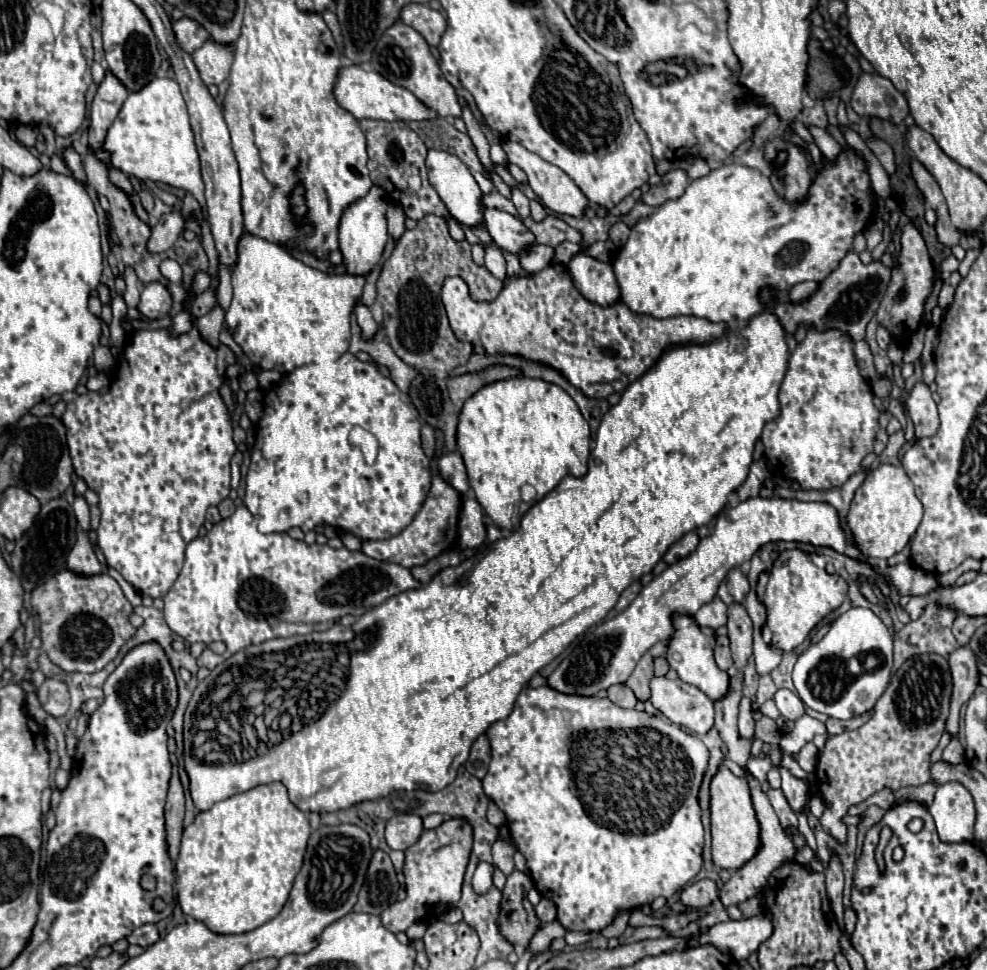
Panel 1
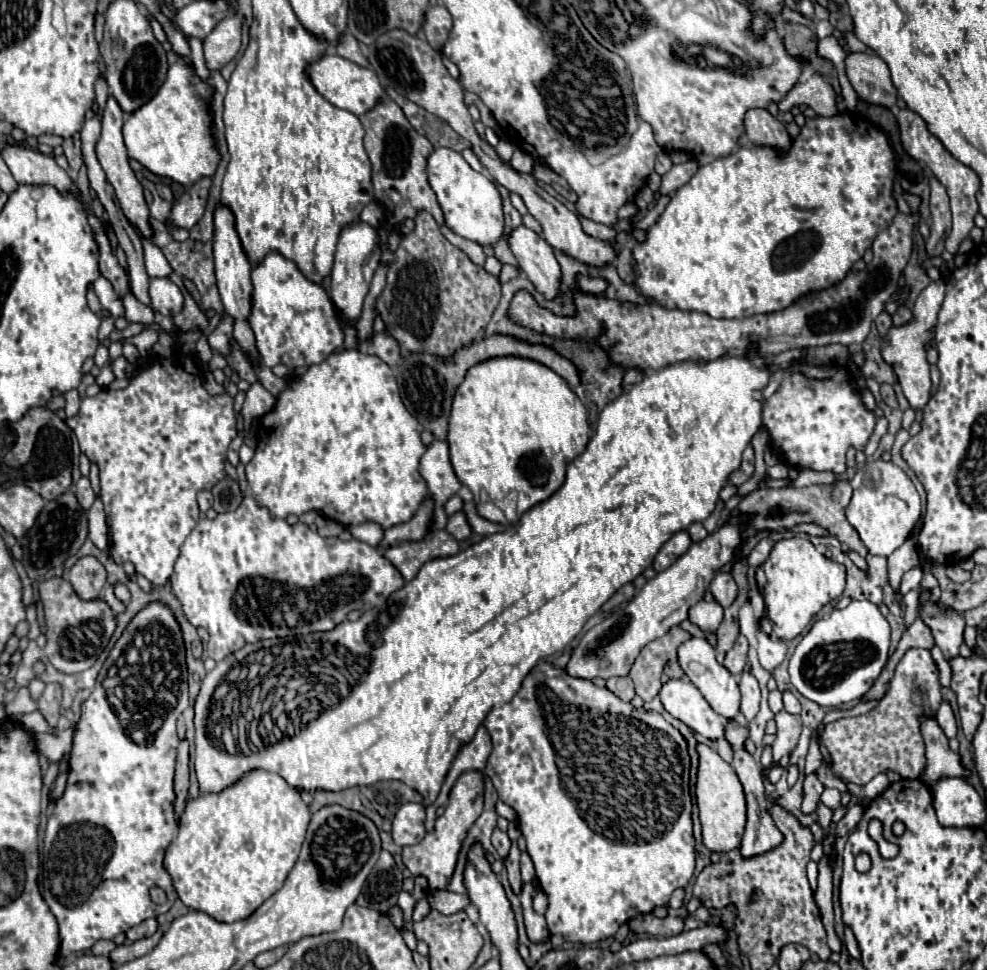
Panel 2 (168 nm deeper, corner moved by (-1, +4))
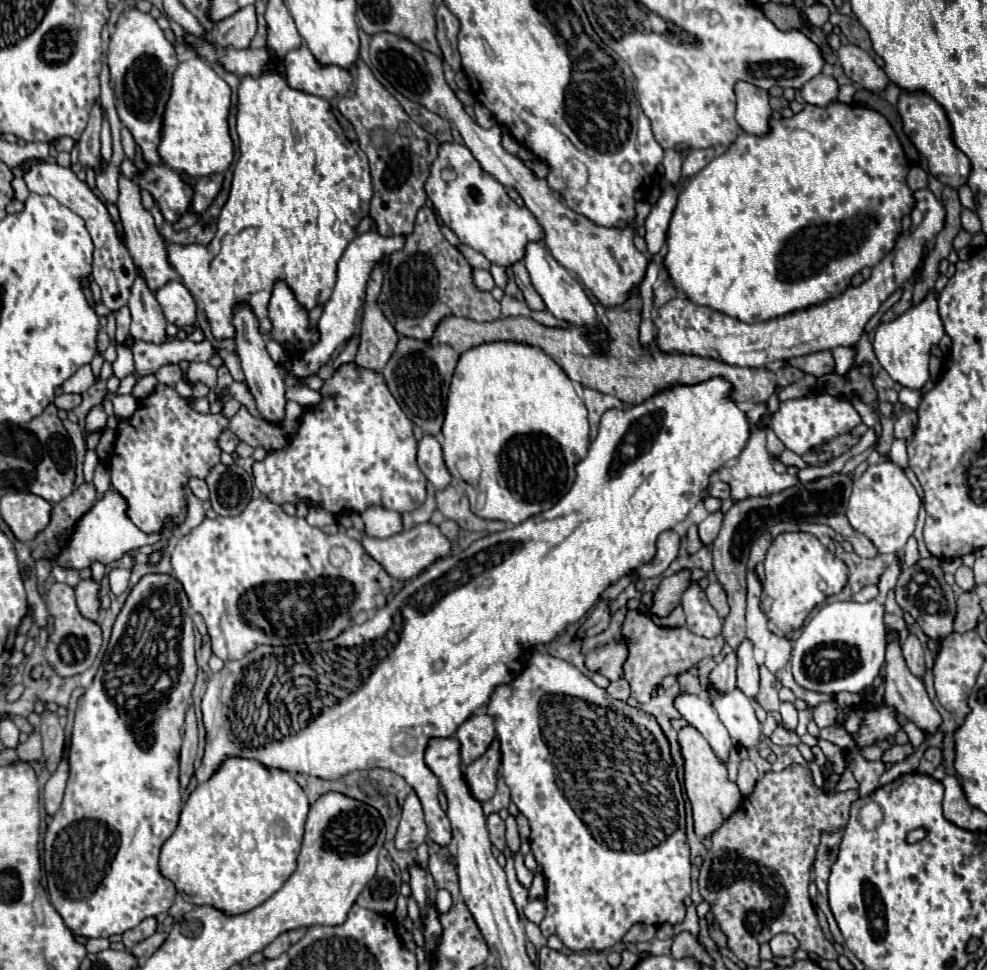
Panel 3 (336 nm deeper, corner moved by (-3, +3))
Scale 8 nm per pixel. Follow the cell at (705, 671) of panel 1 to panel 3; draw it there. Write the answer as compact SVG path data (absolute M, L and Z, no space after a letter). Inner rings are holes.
M705 683L705 693L721 723L727 727L731 739L747 749L755 747L761 737L761 725L755 719L751 699L747 699L739 689L733 693L721 693L709 683Z

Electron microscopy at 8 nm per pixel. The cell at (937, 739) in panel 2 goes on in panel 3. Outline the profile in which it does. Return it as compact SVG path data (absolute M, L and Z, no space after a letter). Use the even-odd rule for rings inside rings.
M887 635L887 655L885 655L885 663L887 663L887 683L885 683L885 703L895 707L897 713L905 715L911 723L915 723L925 735L935 735L941 727L941 715L939 711L933 707L927 691L925 691L925 685L921 679L917 679L905 665L903 661L903 655L901 655L901 649L899 649L899 635Z

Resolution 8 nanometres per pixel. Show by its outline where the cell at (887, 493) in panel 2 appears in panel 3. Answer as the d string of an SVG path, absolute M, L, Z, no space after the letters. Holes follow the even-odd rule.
M881 461L869 465L867 471L853 483L847 519L855 531L871 539L879 553L897 553L905 547L907 539L915 531L919 507L921 499L911 481L907 479L905 471L891 461Z

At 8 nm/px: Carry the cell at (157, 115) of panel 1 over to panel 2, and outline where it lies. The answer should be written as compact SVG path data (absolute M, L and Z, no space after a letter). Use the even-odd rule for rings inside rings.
M181 56L173 66L169 66L159 94L155 94L147 106L141 106L127 116L123 138L129 158L135 158L153 174L173 178L183 186L191 186L205 176L213 176L221 162L211 112L213 92L215 88L195 74L191 60Z

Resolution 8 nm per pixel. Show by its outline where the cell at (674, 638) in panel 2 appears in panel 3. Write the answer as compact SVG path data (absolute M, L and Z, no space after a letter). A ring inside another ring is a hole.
M629 611L627 619L623 623L621 635L629 639L629 657L625 661L625 679L631 685L631 695L639 703L647 703L651 699L651 693L661 685L665 675L677 675L681 671L687 671L695 667L705 657L717 657L725 645L725 639L721 635L713 639L705 639L699 635L693 635L687 627L659 627L649 617L645 617L641 611Z

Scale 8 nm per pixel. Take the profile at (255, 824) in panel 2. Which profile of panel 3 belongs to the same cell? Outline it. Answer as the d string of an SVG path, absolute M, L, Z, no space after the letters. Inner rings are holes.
M227 759L209 781L197 785L183 805L179 825L161 849L161 873L173 881L187 903L209 905L225 915L247 913L279 891L295 871L307 813L307 795L287 771L269 769L253 759Z

